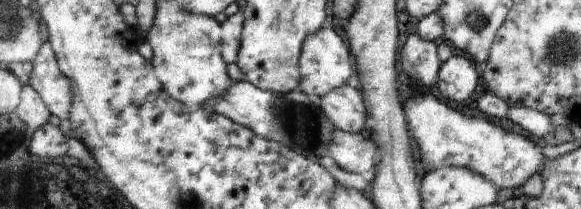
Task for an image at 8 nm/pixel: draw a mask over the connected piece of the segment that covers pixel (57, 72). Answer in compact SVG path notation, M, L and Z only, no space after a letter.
M48 40L33 60L32 85L42 95L54 116L68 121L74 104L71 80L61 69L55 48Z

